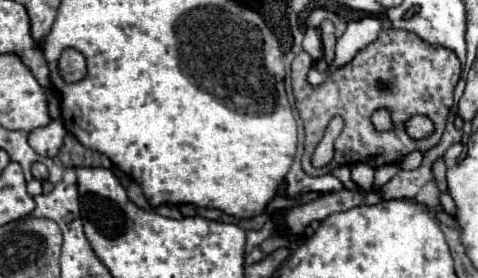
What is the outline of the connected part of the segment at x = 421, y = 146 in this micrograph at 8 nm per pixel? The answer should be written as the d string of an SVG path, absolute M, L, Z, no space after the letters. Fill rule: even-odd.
M386 29L386 31L380 31L380 35L378 35L378 39L374 43L370 43L366 49L358 51L356 57L350 63L346 63L346 65L338 67L334 73L330 73L324 83L310 85L306 81L308 71L310 71L310 55L302 51L302 53L296 55L296 59L292 63L292 89L294 89L298 113L300 113L302 121L304 121L304 133L306 133L302 167L304 167L304 171L308 175L324 175L324 173L330 173L334 167L338 167L342 163L344 165L366 163L370 167L380 167L380 165L402 161L402 157L408 155L408 153L412 153L414 149L428 151L430 147L434 147L440 141L440 135L444 133L448 109L454 103L452 95L454 95L454 85L460 79L460 61L458 61L458 57L452 51L448 51L444 47L426 45L426 41L422 41L420 37L416 37L416 33L408 33L406 29ZM378 107L384 107L384 109L390 111L394 129L390 129L390 131L376 131L374 129L370 117L372 117L372 113ZM334 115L340 115L344 119L344 131L340 133L340 137L334 143L334 159L332 159L332 163L328 167L314 169L312 163L310 163L312 153L314 153L316 145L320 143L320 139L324 137L326 125L328 125L328 121ZM412 115L426 115L426 117L430 117L430 121L434 123L434 133L428 135L428 137L424 137L424 139L420 139L420 141L410 139L410 135L406 133L406 125L404 123Z

